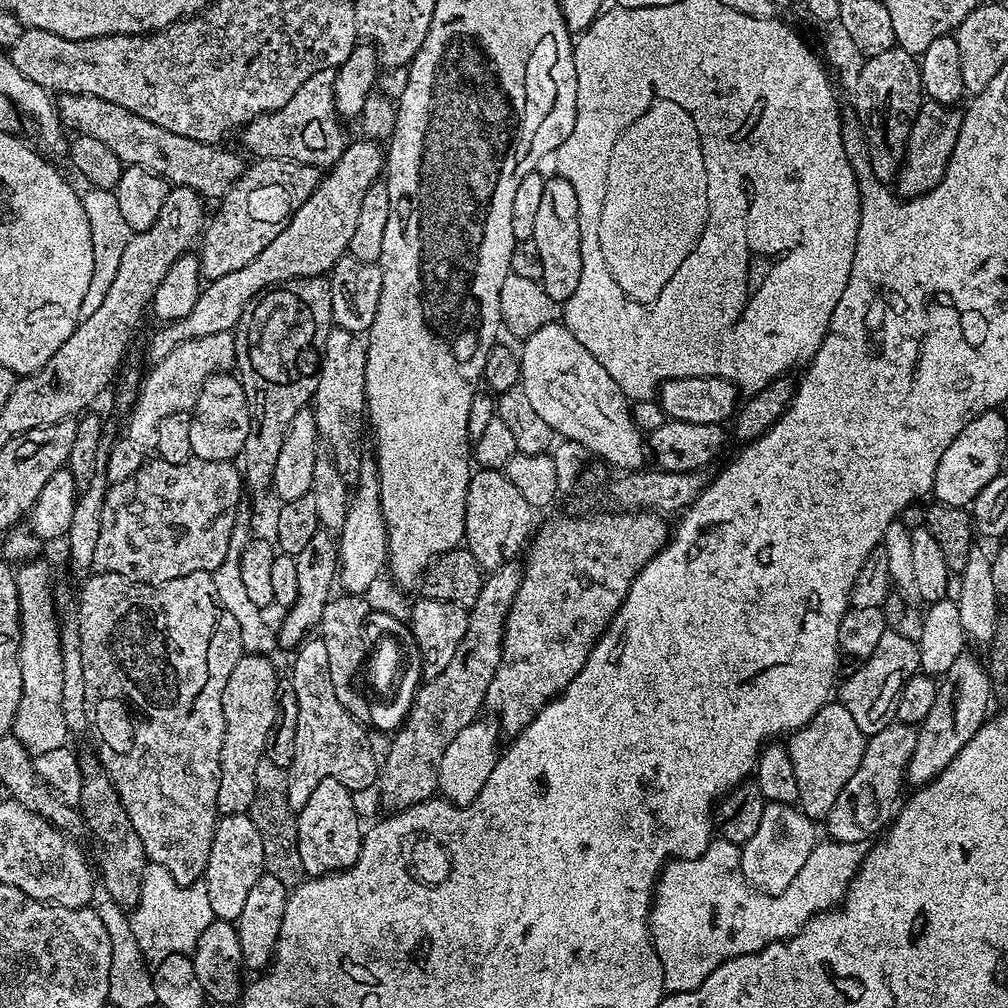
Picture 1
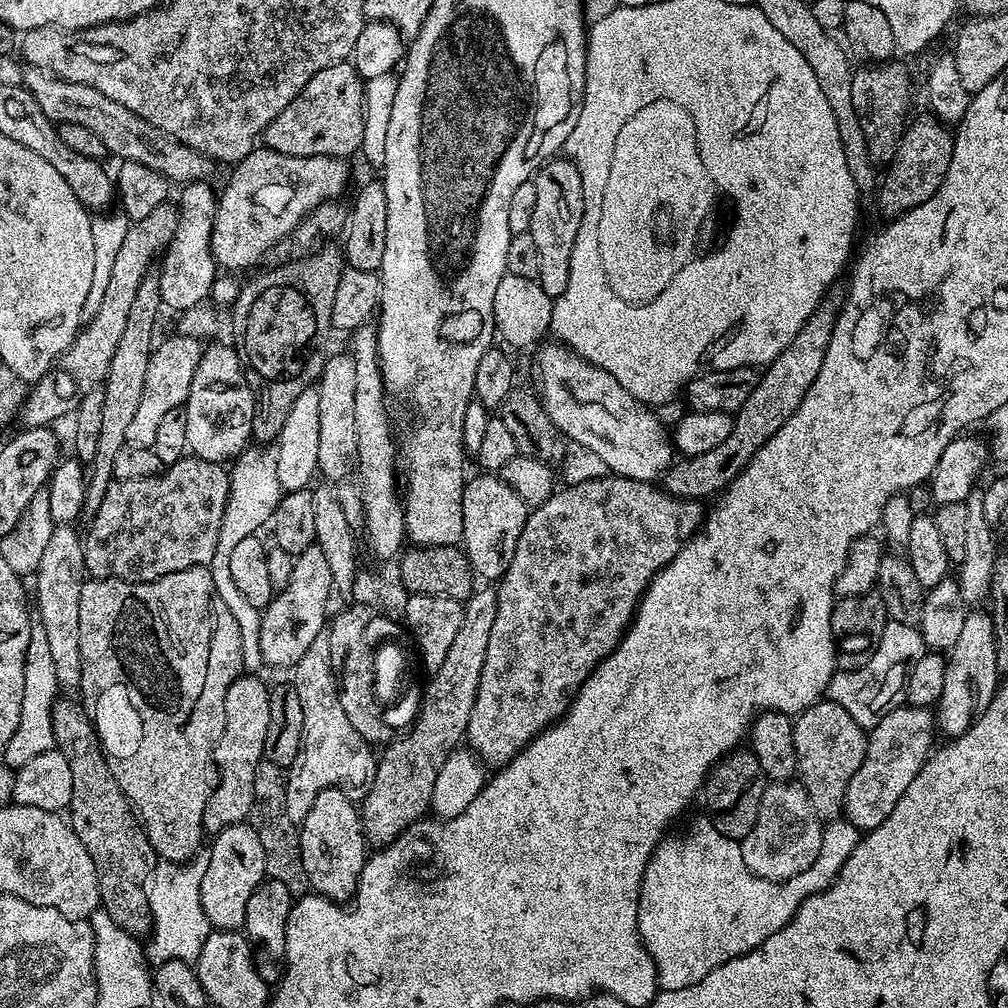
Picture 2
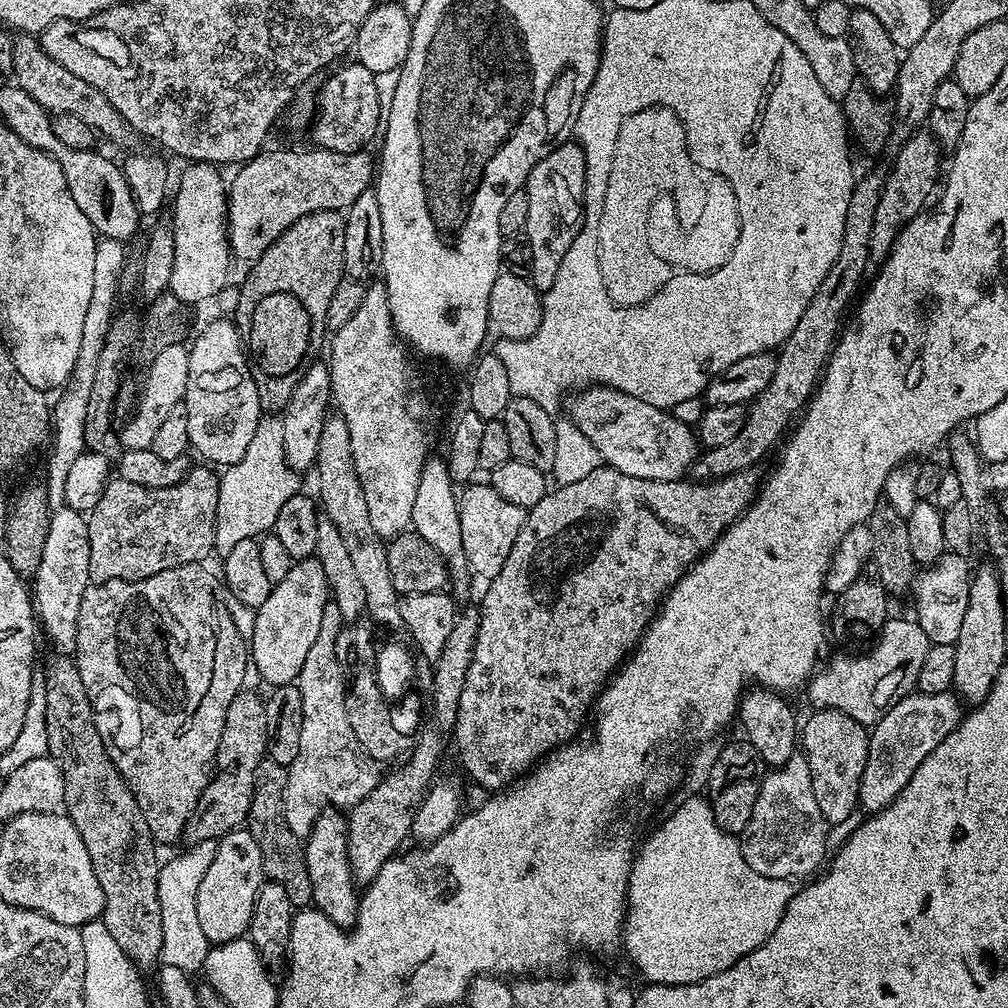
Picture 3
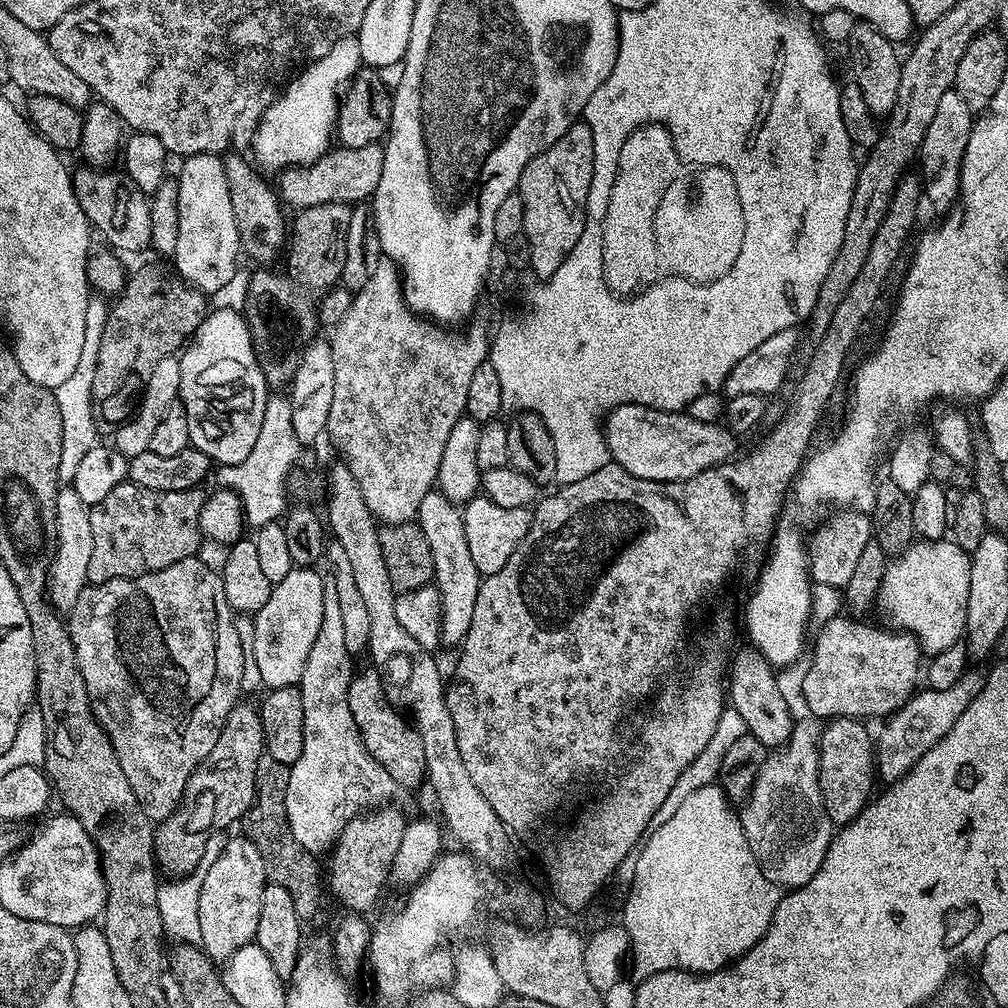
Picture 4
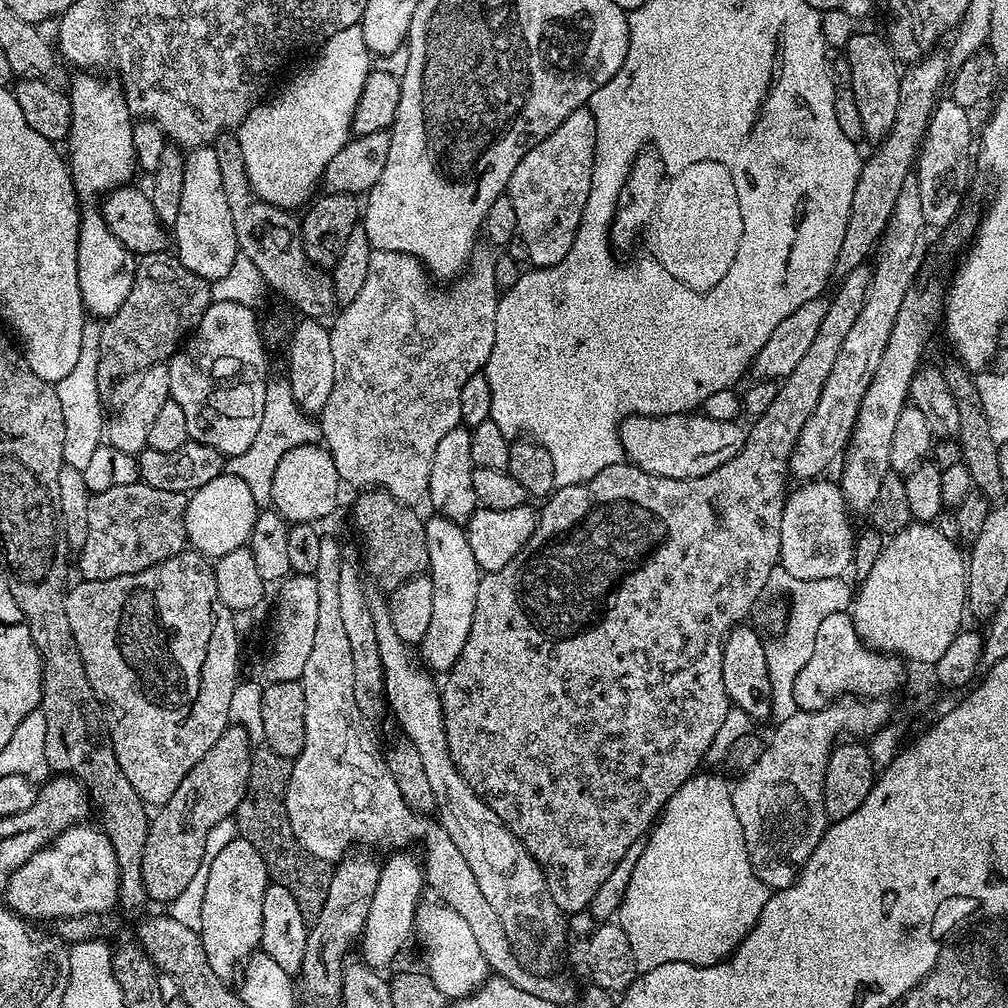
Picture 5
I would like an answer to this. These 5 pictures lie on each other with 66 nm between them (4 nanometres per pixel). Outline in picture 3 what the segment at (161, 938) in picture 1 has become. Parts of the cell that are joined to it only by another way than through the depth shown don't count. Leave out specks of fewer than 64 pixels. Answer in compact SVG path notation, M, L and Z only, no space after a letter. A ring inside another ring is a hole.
M206 839L201 844L191 845L190 850L168 861L160 867L158 878L159 906L162 909L162 950L160 961L176 966L189 974L199 971L205 962L210 947L208 939L202 934L197 910L197 894L202 877L209 870L217 854L217 840Z

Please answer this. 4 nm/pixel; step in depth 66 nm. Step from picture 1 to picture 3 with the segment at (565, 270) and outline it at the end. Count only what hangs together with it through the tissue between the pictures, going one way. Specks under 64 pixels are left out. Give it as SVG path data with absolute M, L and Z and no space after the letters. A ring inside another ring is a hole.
M565 142L546 154L546 158L542 158L542 162L530 170L528 182L522 189L530 198L523 230L530 238L530 250L534 250L530 281L541 294L554 286L554 278L558 278L558 270L562 267L562 258L566 258L566 250L570 250L570 242L574 242L580 223L584 220L585 186L586 158L579 144Z

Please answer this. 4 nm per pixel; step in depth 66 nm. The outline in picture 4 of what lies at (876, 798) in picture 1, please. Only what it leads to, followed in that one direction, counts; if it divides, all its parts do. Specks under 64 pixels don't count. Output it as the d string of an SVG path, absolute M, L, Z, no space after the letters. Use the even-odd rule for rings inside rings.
M966 676L958 678L950 690L917 691L911 696L897 712L892 713L883 721L884 729L874 744L874 772L877 777L884 779L885 785L895 784L930 750L947 732L952 729L954 722L962 718L962 714L982 694L982 686L986 686L986 677L980 680L980 676Z

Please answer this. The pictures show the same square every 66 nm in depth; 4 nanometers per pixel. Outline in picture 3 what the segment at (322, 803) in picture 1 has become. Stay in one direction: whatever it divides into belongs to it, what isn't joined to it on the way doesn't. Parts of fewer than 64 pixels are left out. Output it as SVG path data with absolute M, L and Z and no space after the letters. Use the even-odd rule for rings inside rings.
M336 810L321 812L310 834L303 841L303 846L306 870L310 874L312 904L316 911L326 914L339 928L351 929L360 913L360 896L358 885L352 879L352 867L348 857L347 819Z

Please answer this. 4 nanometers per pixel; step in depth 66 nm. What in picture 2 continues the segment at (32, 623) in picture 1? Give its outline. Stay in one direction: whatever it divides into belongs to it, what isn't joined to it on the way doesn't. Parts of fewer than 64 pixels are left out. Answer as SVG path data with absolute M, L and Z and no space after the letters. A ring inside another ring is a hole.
M39 622L33 623L30 646L26 646L26 682L22 685L22 718L18 718L18 730L14 730L14 738L10 738L10 742L2 748L9 769L21 768L23 764L30 762L30 758L38 758L38 754L46 754L55 749L52 708L60 691L60 683L54 674L54 661L46 639L46 630Z

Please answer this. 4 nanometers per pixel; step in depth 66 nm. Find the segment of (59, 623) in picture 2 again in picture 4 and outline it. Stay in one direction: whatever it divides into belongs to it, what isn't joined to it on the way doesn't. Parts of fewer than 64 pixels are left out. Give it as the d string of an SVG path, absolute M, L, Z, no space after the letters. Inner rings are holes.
M71 486L61 487L56 495L56 523L54 525L54 547L48 561L49 604L61 614L72 611L74 602L78 602L78 594L88 584L90 570L90 554L94 550L94 534L90 534L89 505L78 498Z

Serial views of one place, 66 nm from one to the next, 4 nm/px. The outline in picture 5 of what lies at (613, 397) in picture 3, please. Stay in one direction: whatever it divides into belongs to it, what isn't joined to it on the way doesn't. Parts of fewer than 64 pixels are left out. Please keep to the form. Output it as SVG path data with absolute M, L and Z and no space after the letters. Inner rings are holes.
M686 412L669 416L634 416L621 427L621 444L627 459L650 474L658 474L662 478L678 478L679 480L702 478L702 474L710 474L714 470L718 470L718 466L730 462L730 458L734 458L744 449L746 432L743 427L740 429L738 425L736 420L717 422L715 418L703 414Z

